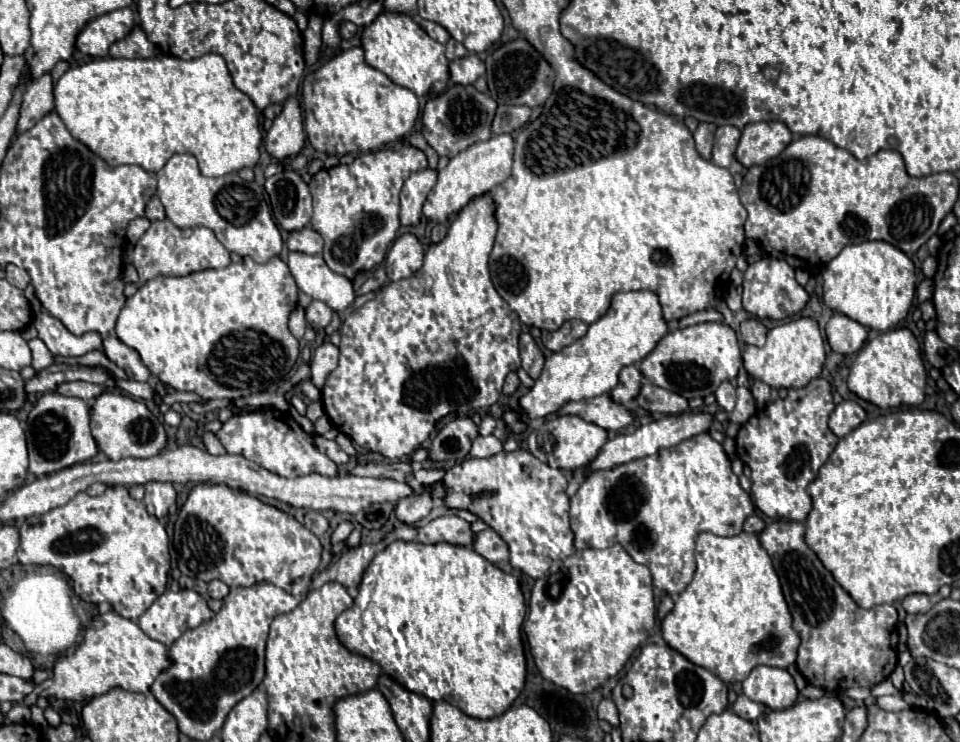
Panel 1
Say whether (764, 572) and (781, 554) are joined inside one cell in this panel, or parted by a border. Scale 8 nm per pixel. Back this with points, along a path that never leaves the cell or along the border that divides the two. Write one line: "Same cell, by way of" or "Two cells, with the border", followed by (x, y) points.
Two cells, with the border (759, 535), (760, 544), (770, 555), (776, 574), (780, 579), (782, 592), (793, 618), (793, 627), (794, 630), (798, 631), (801, 643)

